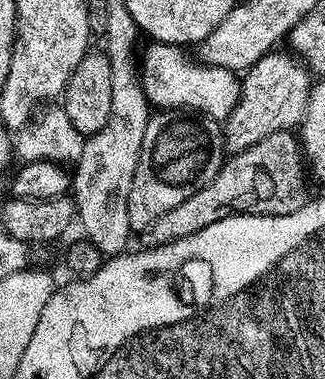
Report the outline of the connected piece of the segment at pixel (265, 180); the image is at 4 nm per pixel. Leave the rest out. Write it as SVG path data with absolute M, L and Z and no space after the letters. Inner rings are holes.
M291 131L269 135L261 139L261 143L253 143L253 147L224 160L215 178L204 189L189 195L185 203L177 203L173 211L165 211L165 215L161 215L148 228L146 244L151 247L168 245L234 213L289 215L307 204L307 181L309 173L305 168L305 154L300 138Z

